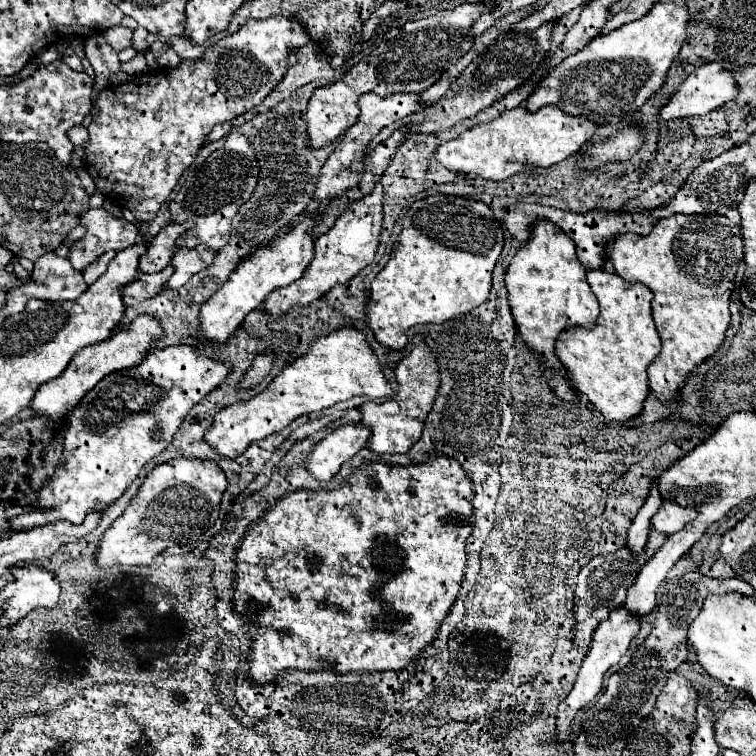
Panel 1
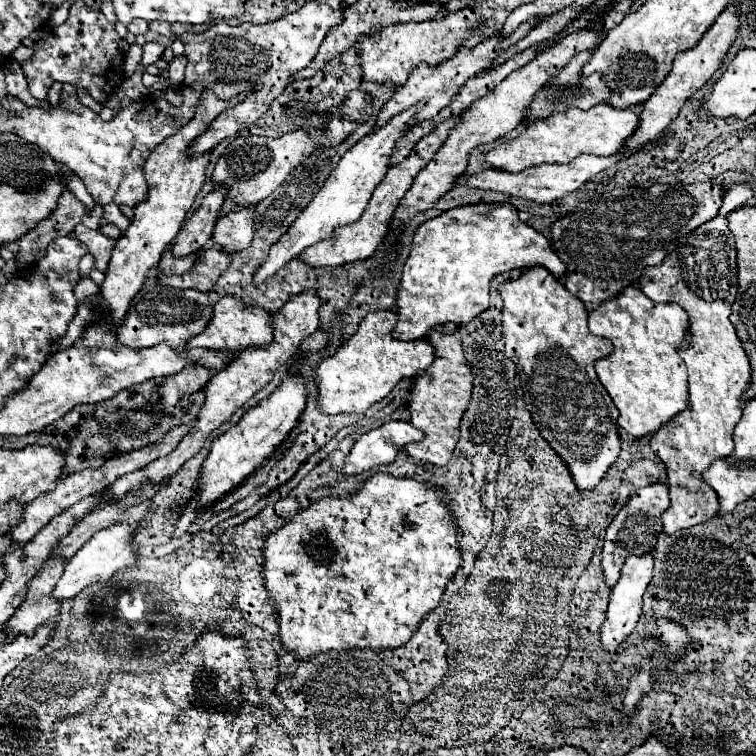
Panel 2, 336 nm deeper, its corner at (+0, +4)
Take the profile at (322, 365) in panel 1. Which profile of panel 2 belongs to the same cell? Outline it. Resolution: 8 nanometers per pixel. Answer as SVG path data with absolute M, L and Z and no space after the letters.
M370 312L358 332L330 358L322 360L316 368L318 382L318 400L326 414L342 412L366 412L372 404L384 400L402 378L416 378L426 372L434 362L432 344L422 340L402 342L392 336L398 314L388 312Z

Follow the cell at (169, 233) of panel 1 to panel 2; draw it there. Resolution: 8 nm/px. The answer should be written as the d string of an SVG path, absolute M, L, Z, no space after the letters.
M218 186L202 200L200 208L184 222L174 244L170 246L172 254L186 256L202 250L208 244L212 230L216 226L216 220L220 218L220 208L224 200L226 200L226 186Z

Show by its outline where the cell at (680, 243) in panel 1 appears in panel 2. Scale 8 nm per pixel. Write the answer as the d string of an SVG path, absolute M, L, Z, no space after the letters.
M718 212L718 216L702 226L698 226L698 230L690 232L684 238L682 244L682 252L670 252L664 262L660 266L654 268L646 268L642 278L640 278L640 286L642 292L658 302L674 302L680 308L684 308L690 316L690 332L692 332L692 342L688 350L682 350L682 360L686 362L688 368L688 384L690 384L690 408L680 412L674 422L666 424L658 434L654 434L650 438L650 448L654 450L654 454L664 462L666 472L668 472L668 490L670 490L670 508L666 510L666 514L662 514L662 522L664 522L664 532L666 534L674 534L676 530L682 528L692 528L696 524L704 524L708 520L712 520L714 516L718 516L718 498L716 492L704 484L702 480L702 472L718 458L728 458L734 450L734 442L732 442L732 430L738 424L740 416L742 416L742 394L746 392L746 388L750 386L750 362L748 356L736 336L736 330L732 326L732 322L728 320L730 316L730 308L734 304L736 298L736 246L734 246L734 236L730 234L728 228L728 220L724 214Z

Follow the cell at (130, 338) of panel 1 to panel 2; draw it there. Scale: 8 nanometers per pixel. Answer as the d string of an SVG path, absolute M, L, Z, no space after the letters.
M146 278L142 290L134 296L128 314L118 330L118 342L130 348L150 348L166 342L172 348L182 348L190 338L202 334L212 318L212 304L206 292L198 290L178 290L172 286L162 286L154 278Z

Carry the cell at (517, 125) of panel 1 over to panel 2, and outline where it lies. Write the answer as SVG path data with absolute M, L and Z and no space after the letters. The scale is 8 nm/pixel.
M598 104L590 110L578 110L572 108L562 114L554 114L554 118L548 120L538 120L526 130L510 140L510 142L500 142L496 148L492 148L486 154L486 160L500 170L506 172L522 172L532 166L540 164L566 164L580 154L594 154L594 156L614 156L624 152L626 140L632 138L640 124L640 116L634 110L620 110L612 108L608 104Z

